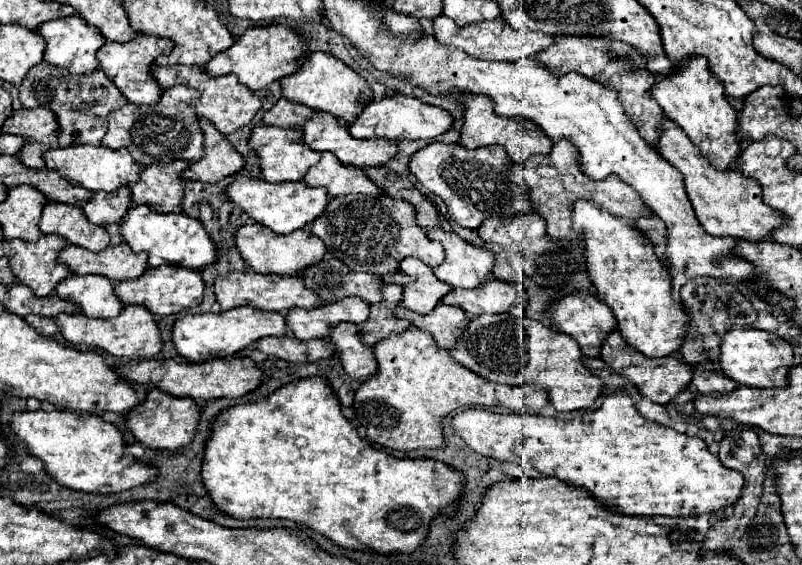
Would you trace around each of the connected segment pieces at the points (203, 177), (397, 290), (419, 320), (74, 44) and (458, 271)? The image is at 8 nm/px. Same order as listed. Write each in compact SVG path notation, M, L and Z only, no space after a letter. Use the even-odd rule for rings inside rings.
M201 118L201 128L207 140L207 152L203 160L191 164L187 172L183 172L185 180L199 180L199 182L219 182L227 176L237 174L245 168L245 158L229 144L227 136L221 134L207 118Z
M387 284L383 286L383 298L379 304L371 306L371 320L361 324L361 338L365 344L375 346L379 340L389 338L391 332L405 332L411 328L409 320L399 320L395 316L395 308L401 304L403 286Z
M439 304L439 308L435 308L435 312L429 312L429 314L411 314L411 322L419 330L431 332L435 342L441 348L451 350L451 348L455 348L457 340L463 336L463 330L471 322L471 318L461 308Z
M67 16L67 18L51 20L51 22L43 24L43 28L39 28L39 34L47 40L45 62L69 68L69 72L73 72L73 74L87 74L87 72L97 70L99 60L97 60L95 52L105 44L105 38L95 26L87 24L81 16Z
M443 228L427 230L427 236L439 242L447 252L445 262L439 268L433 268L439 280L453 288L477 288L489 280L495 266L495 254L491 250L473 246L455 232L445 232Z

